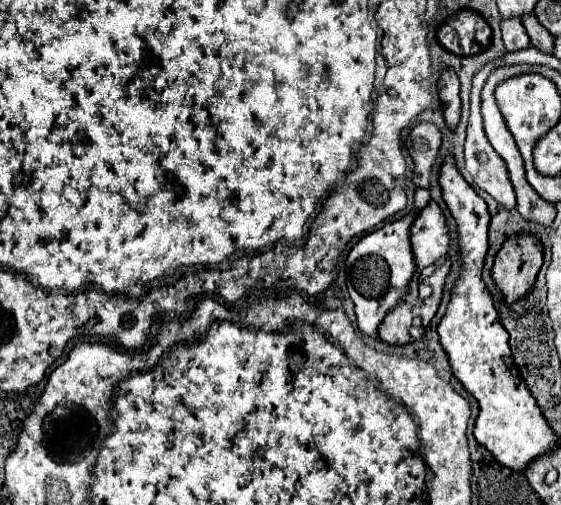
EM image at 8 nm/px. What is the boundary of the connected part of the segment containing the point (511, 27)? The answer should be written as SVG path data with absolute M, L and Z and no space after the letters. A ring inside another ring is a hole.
M512 17L512 21L502 21L500 27L502 27L502 39L508 53L530 47L530 37L518 17Z

